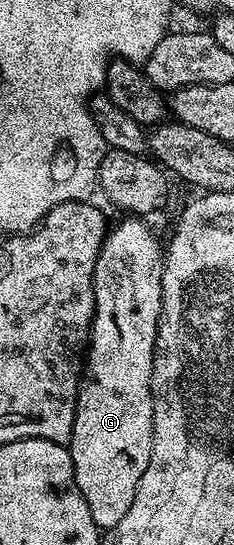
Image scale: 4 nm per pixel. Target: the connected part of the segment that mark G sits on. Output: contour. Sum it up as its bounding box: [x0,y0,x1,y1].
[67,215,163,527]

